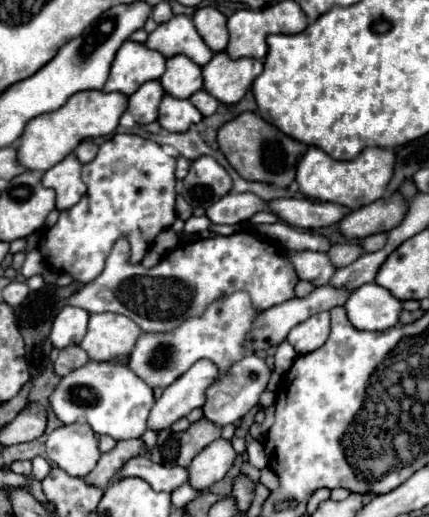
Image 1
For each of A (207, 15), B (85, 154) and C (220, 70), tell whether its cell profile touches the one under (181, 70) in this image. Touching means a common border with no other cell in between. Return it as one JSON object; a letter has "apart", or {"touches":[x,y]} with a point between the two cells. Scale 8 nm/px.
{"A":"apart","B":"apart","C":{"touches":[202,78]}}

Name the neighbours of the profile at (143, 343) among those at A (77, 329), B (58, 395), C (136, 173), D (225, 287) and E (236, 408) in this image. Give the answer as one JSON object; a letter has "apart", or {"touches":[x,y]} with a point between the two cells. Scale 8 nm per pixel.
{"A":"apart","B":{"touches":[138,377]},"C":"apart","D":{"touches":[206,308]},"E":{"touches":[232,367]}}

